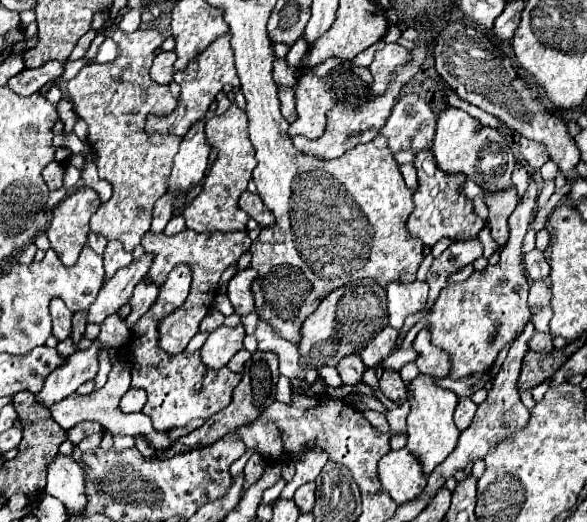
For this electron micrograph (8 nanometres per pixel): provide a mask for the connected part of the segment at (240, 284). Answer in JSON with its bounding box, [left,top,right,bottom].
[228,268,258,316]

